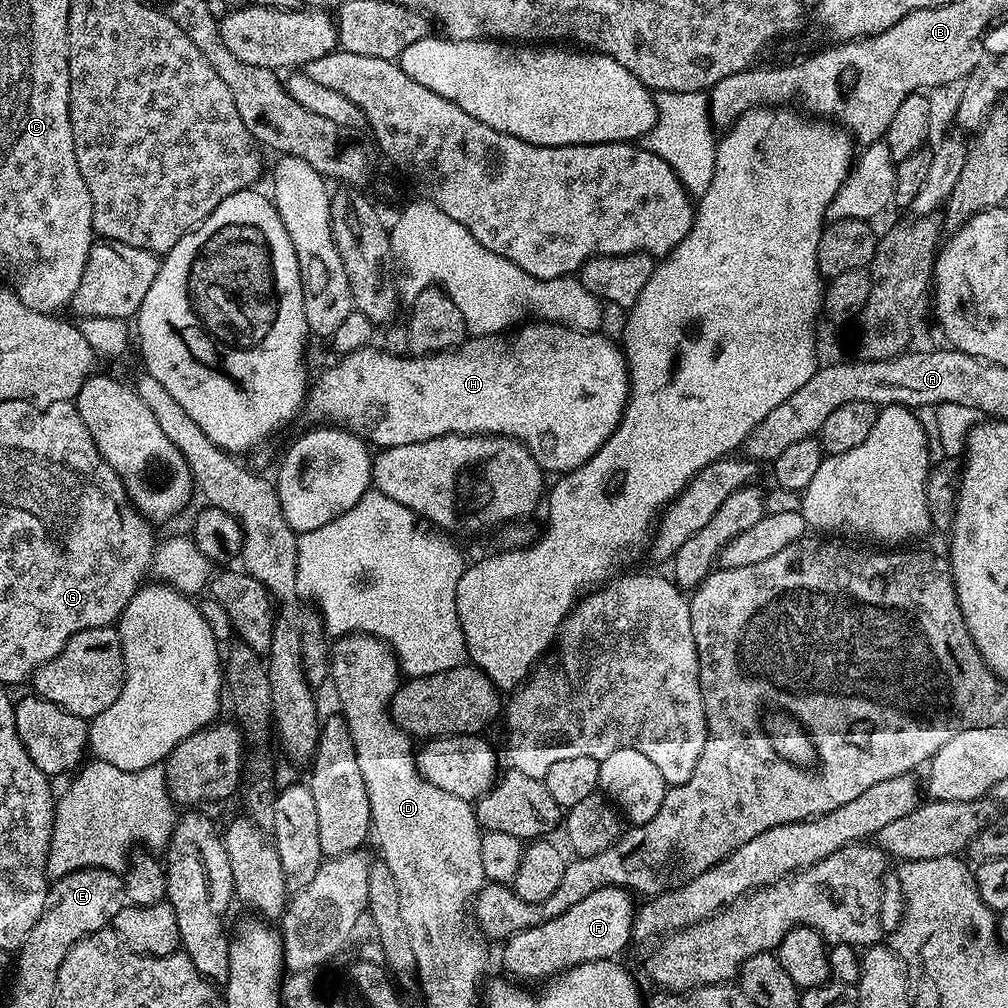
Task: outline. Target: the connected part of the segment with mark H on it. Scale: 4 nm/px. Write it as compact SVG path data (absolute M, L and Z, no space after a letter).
M528 322L517 327L508 335L473 336L465 339L464 343L456 348L450 348L446 352L431 352L428 356L415 354L395 356L379 347L376 347L377 349L374 347L367 346L355 352L341 355L336 360L337 364L330 365L317 380L315 377L306 397L306 413L308 412L310 419L320 420L316 422L331 422L333 425L352 432L355 436L367 437L373 445L376 443L377 449L406 446L410 442L426 442L430 438L438 438L439 436L509 436L511 440L516 440L528 448L528 453L539 462L545 473L563 474L573 472L578 466L585 464L608 441L610 434L614 434L614 430L624 413L624 408L628 404L630 387L628 362L624 358L621 345L617 341L615 344L614 341L607 340L604 334L579 332L573 328L566 328L559 322Z

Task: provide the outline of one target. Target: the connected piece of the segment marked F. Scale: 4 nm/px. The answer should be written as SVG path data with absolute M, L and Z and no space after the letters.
M626 888L594 890L594 894L582 898L582 902L570 906L566 914L558 914L558 918L550 918L550 922L542 926L534 926L508 937L502 944L504 968L509 972L507 975L517 976L512 977L517 981L544 982L579 964L619 957L619 952L632 940L632 923L637 909L632 900L633 893Z

